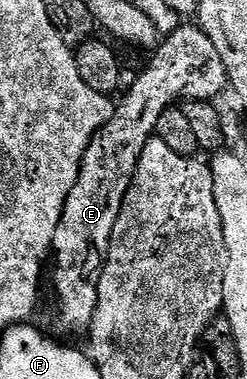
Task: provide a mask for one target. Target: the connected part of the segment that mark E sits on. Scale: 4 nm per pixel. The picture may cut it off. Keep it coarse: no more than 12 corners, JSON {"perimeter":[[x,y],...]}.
{"perimeter":[[196,24],[152,50],[55,227],[65,333],[88,334],[115,219],[159,115],[227,89]]}

